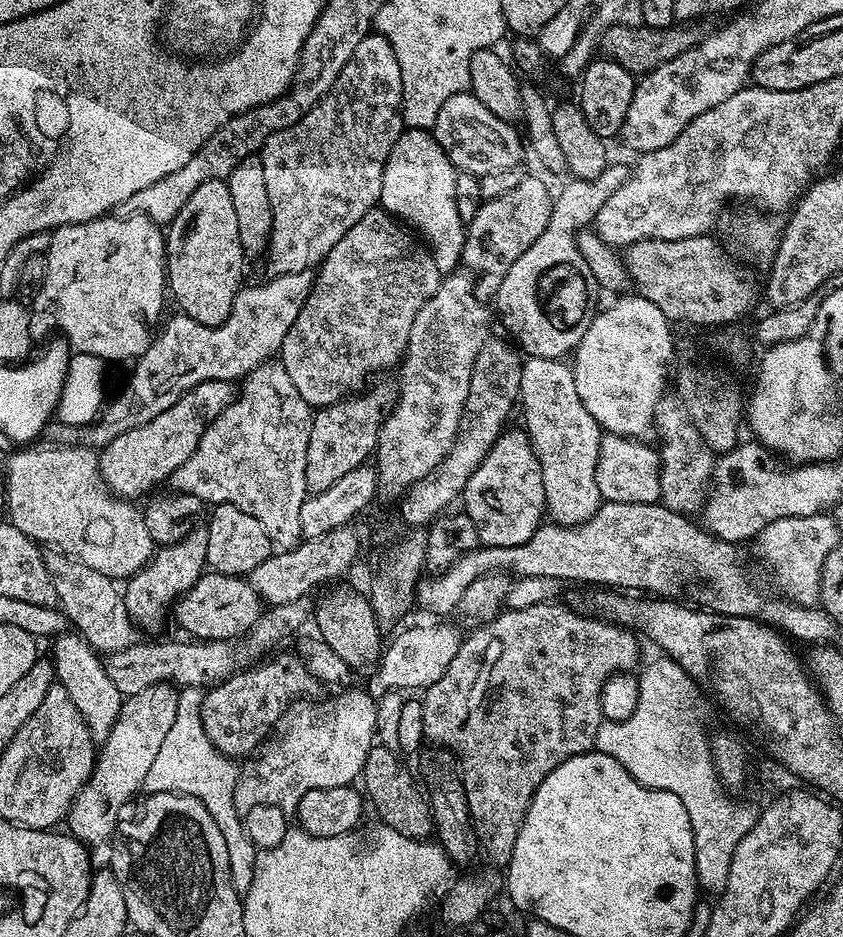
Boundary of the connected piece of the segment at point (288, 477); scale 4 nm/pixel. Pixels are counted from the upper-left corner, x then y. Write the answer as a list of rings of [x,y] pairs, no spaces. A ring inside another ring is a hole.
[[[269,358],[243,377],[238,395],[204,431],[198,450],[174,470],[170,484],[176,487],[173,489],[177,493],[198,498],[205,505],[233,504],[238,510],[246,510],[246,514],[254,514],[254,518],[266,526],[273,545],[279,551],[290,551],[304,536],[300,515],[302,502],[310,494],[306,486],[306,446],[310,446],[313,415],[310,405],[294,390],[294,382],[290,382],[284,365],[279,359]]]

